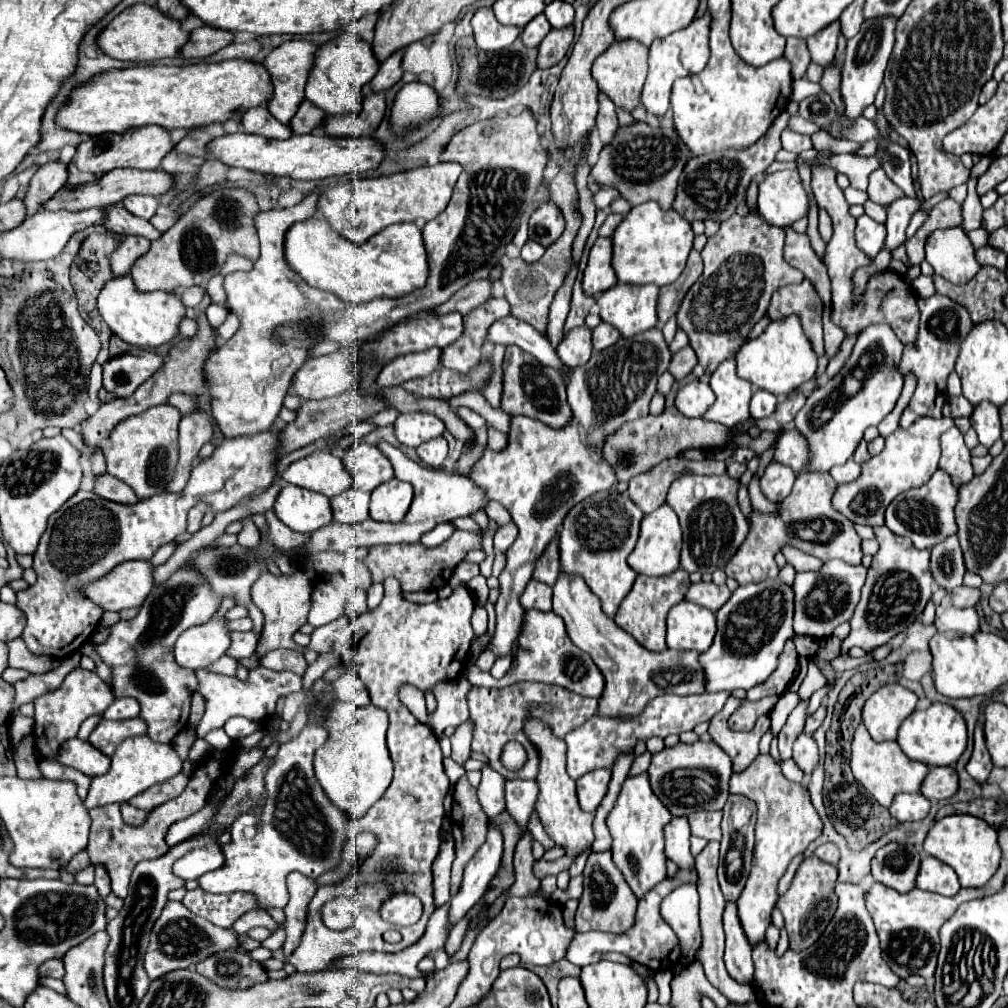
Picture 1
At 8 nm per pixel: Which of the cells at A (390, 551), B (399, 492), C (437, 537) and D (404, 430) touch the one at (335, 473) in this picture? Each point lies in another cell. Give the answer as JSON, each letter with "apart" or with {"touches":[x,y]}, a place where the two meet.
{"A":"apart","B":"apart","C":"apart","D":"apart"}

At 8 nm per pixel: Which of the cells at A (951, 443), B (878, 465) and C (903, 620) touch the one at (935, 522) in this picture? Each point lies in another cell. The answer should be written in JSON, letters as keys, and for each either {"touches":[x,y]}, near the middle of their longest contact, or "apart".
{"A":{"touches":[949,476]},"B":{"touches":[905,491]},"C":{"touches":[906,538]}}

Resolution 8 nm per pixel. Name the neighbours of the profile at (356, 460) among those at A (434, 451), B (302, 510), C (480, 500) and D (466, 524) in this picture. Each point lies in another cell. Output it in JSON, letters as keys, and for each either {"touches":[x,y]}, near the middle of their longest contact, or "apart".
{"A":"apart","B":"apart","C":{"touches":[387,458]},"D":"apart"}

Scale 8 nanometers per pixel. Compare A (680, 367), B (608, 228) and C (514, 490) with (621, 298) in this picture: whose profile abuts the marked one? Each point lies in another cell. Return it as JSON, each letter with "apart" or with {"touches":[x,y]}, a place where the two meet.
{"A":"apart","B":"apart","C":{"touches":[640,332]}}

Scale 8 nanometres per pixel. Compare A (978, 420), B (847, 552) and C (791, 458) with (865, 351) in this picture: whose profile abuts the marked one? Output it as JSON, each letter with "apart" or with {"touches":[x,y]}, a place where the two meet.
{"A":"apart","B":{"touches":[814,472]},"C":{"touches":[807,447]}}

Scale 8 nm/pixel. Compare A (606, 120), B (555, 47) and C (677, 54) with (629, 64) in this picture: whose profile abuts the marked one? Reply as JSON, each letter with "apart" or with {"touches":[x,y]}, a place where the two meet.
{"A":{"touches":[609,99]},"B":"apart","C":{"touches":[645,77]}}

